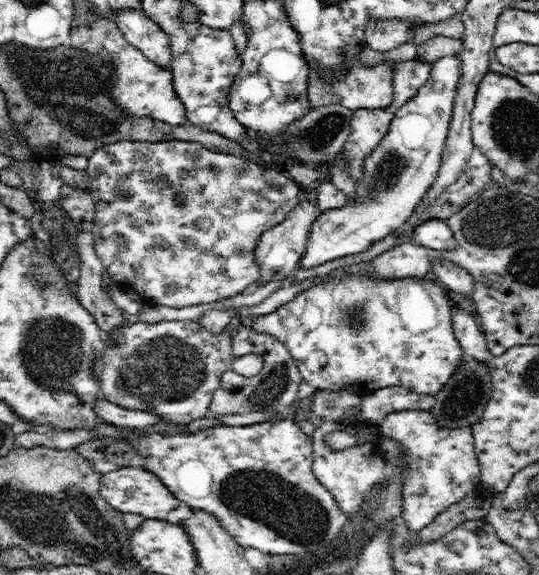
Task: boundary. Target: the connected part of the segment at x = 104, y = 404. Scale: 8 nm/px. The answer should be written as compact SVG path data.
M97 399L94 402L94 411L99 420L110 422L115 427L129 426L134 429L141 429L163 421L160 416L152 414L152 412L123 408L121 405L113 404L105 399Z

